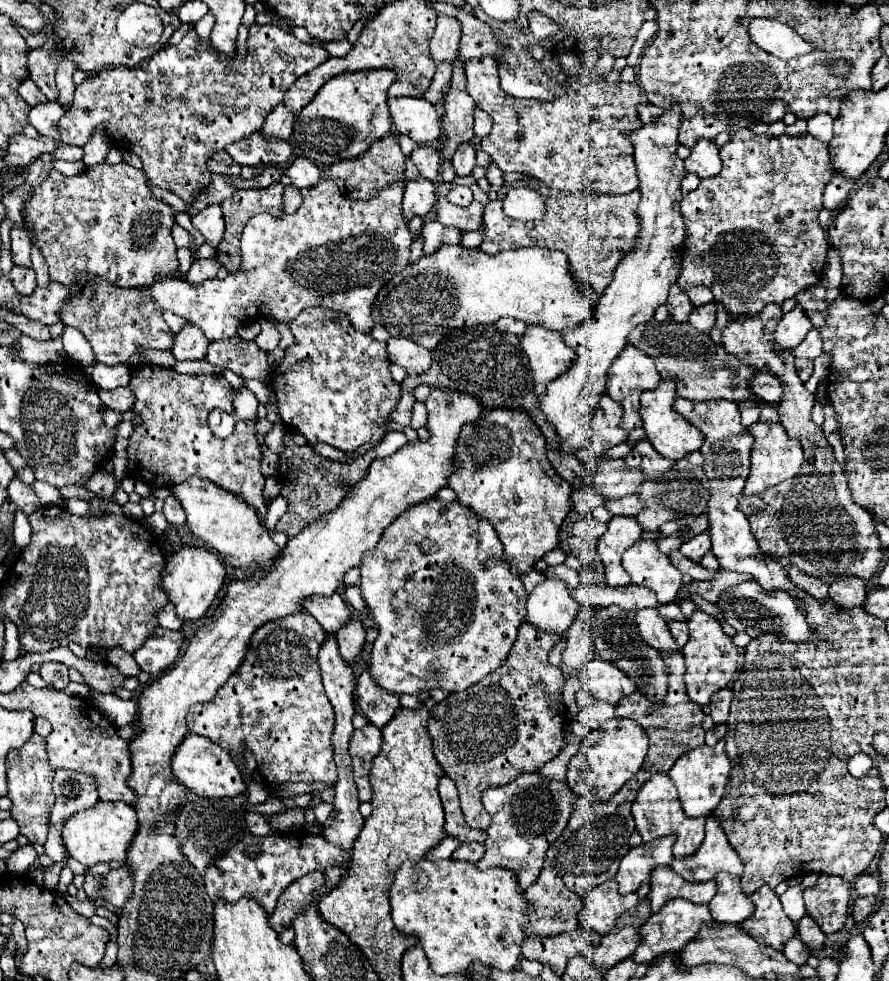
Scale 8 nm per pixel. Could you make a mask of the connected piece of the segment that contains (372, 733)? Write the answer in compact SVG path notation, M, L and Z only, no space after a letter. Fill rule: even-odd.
M369 724L361 730L355 730L355 734L349 740L349 756L353 760L353 776L359 788L361 802L369 802L373 796L369 784L369 770L371 760L375 758L375 754L379 754L379 748L381 748L381 730Z

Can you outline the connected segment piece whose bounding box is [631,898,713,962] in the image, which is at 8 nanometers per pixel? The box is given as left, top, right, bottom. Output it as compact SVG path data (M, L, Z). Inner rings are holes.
M675 898L669 904L665 904L659 914L653 914L647 920L647 924L639 930L641 942L639 942L639 946L637 946L637 950L633 952L631 958L635 962L653 962L663 954L679 952L689 940L693 940L697 936L699 926L709 924L709 922L713 924L709 908L705 904L693 904L693 902L683 900L683 898Z

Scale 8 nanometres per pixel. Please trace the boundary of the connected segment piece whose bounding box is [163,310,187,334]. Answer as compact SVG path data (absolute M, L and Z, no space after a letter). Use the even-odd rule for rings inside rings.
M169 310L169 312L163 312L163 318L165 318L165 322L167 322L167 326L171 328L171 332L173 332L173 334L177 334L177 332L187 324L187 320L185 320L185 318L181 318L181 316L173 314L171 310Z

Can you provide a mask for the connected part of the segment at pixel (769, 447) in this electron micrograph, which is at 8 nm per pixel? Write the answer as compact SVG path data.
M757 422L749 426L749 434L755 438L753 450L751 450L751 472L745 484L745 494L761 494L765 488L775 486L783 480L789 480L793 476L799 474L799 468L803 464L803 450L801 450L801 442L793 440L787 436L787 432L783 430L781 424L765 424L765 422Z

